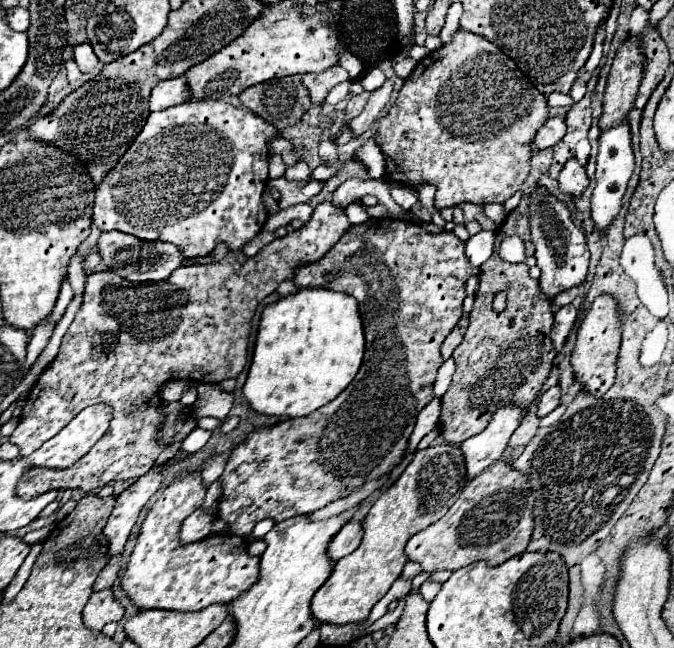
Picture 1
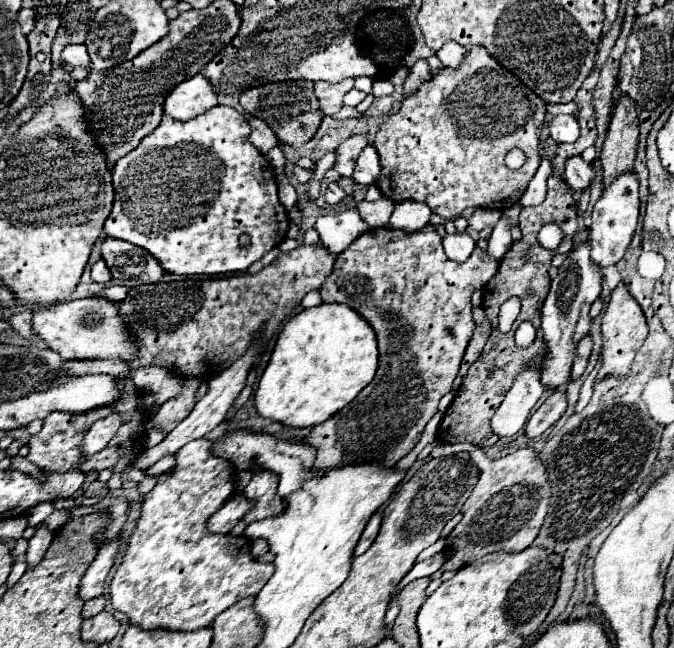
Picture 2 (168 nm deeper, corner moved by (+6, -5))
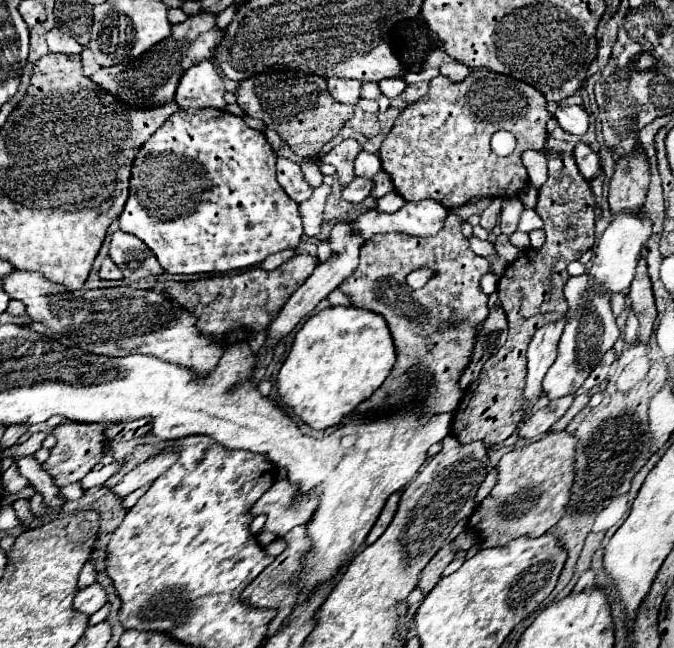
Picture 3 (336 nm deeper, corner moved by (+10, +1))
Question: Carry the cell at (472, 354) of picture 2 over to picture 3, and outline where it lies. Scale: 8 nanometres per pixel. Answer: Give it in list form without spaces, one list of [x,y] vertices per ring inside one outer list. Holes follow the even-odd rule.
[[[495,293],[489,295],[487,307],[489,307],[489,315],[487,315],[481,331],[477,333],[475,347],[473,347],[473,353],[471,353],[471,361],[469,361],[467,369],[465,369],[465,373],[459,377],[459,387],[461,389],[467,389],[477,379],[481,365],[493,353],[497,353],[497,349],[507,339],[507,319],[505,319],[505,313],[501,309],[499,297]]]

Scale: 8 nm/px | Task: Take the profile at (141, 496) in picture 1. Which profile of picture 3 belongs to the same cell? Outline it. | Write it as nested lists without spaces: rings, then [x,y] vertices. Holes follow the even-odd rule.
[[[95,581],[83,589],[77,589],[75,599],[73,599],[73,607],[85,615],[95,613],[103,603],[105,603],[105,589]]]

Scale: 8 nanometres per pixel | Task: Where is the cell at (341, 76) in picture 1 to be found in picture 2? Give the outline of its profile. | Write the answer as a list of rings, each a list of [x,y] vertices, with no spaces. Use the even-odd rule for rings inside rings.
[[[345,79],[341,83],[317,81],[315,83],[315,95],[321,103],[321,111],[325,115],[335,115],[343,107],[343,95],[349,93],[353,87],[355,87],[353,79]]]

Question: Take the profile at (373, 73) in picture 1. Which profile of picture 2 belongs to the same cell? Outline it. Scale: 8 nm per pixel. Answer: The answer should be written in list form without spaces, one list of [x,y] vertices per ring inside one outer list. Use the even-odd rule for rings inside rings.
[[[375,79],[375,83],[373,83],[375,97],[383,97],[383,95],[391,95],[391,93],[393,93],[393,85],[387,79]]]

